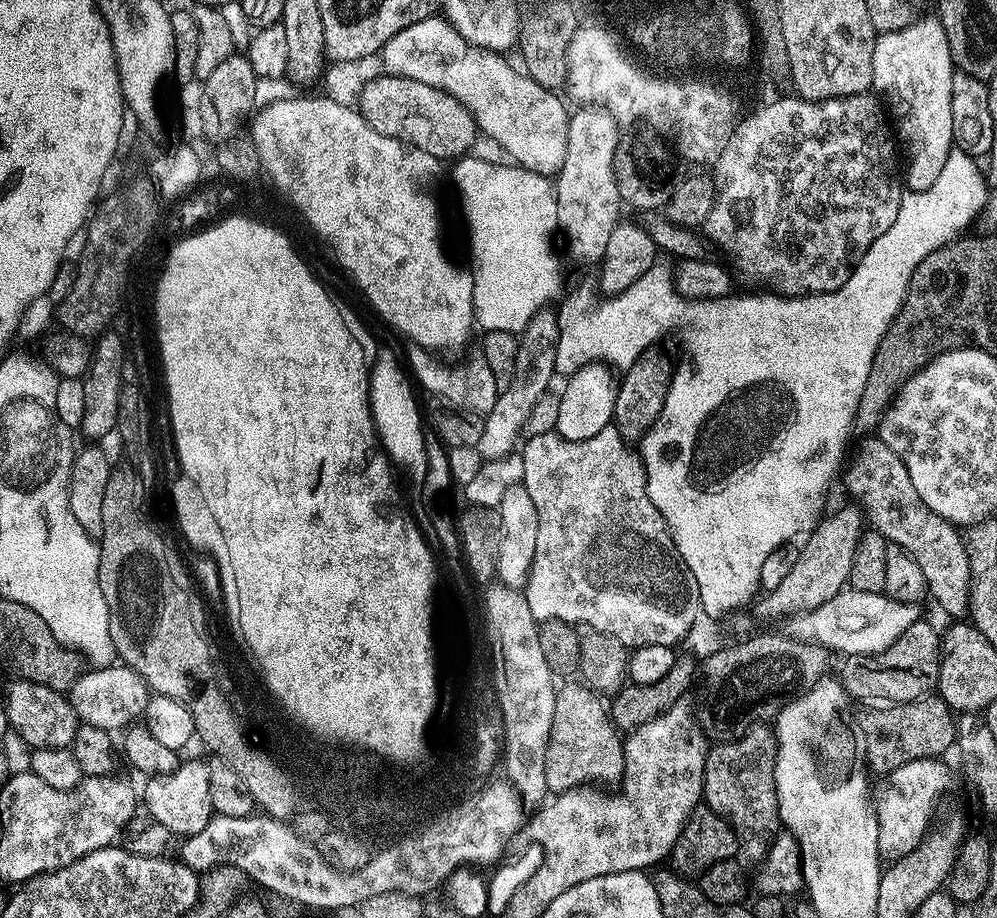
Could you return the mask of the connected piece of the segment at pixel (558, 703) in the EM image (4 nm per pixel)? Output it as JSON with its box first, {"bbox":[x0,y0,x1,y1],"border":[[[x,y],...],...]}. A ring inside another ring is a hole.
{"bbox":[543,682,624,794],"border":[[[583,682],[561,683],[556,689],[554,722],[550,726],[550,742],[546,746],[543,787],[552,794],[559,794],[589,782],[600,782],[596,780],[614,782],[623,773],[624,740],[613,723],[605,701]]]}

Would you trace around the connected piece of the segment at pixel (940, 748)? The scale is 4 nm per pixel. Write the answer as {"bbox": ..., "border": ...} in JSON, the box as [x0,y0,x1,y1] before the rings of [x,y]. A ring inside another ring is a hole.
{"bbox":[862,694,957,774],"border":[[[929,694],[919,700],[892,702],[877,708],[880,708],[877,712],[868,712],[864,716],[862,756],[868,759],[869,769],[872,767],[876,772],[889,774],[915,759],[943,757],[943,752],[957,743],[957,717],[939,695]]]}

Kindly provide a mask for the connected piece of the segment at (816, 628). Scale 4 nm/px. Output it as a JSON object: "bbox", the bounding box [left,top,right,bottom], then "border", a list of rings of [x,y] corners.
{"bbox":[811,586,921,656],"border":[[[848,586],[844,591],[834,594],[830,602],[822,602],[822,606],[811,612],[811,639],[833,653],[836,651],[844,656],[871,656],[874,652],[889,648],[899,636],[910,630],[910,626],[918,623],[921,619],[920,610],[920,604],[898,602],[884,592],[863,592]]]}

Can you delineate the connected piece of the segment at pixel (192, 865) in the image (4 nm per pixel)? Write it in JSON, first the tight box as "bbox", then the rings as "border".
{"bbox":[178,814,304,881],"border":[[[253,814],[242,818],[226,818],[225,816],[213,815],[212,821],[198,834],[187,837],[179,845],[178,854],[186,854],[182,861],[184,865],[197,874],[209,871],[217,862],[221,865],[237,868],[249,881],[254,879],[254,872],[250,868],[262,868],[264,864],[280,864],[276,862],[276,854],[286,854],[286,860],[296,850],[304,850],[304,844],[296,834],[292,833],[288,825],[281,820],[274,820],[267,814]]]}

